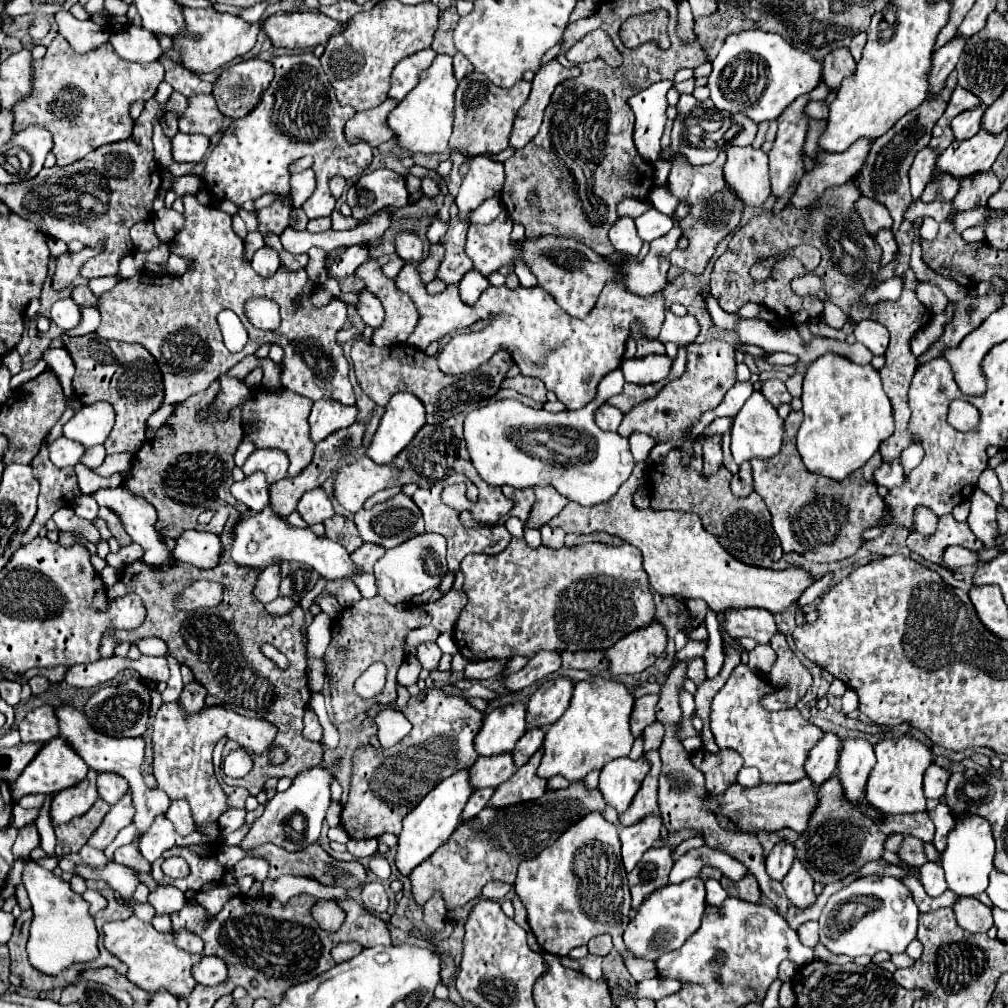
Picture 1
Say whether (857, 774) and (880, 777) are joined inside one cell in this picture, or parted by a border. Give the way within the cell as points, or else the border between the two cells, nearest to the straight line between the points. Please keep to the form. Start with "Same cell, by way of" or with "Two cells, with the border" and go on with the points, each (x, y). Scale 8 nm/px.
Two cells, with the border (874, 746), (876, 764), (873, 770), (871, 770), (864, 787), (864, 799), (871, 806), (885, 814)

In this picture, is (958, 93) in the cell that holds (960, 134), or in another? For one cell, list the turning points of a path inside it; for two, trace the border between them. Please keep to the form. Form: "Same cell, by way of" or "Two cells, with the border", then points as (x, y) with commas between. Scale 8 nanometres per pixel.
Two cells, with the border (951, 121), (961, 112), (978, 108), (980, 103)

